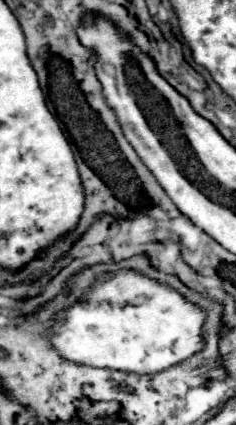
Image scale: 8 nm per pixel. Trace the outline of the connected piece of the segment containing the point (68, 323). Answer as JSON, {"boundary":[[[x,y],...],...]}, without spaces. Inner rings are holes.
{"boundary":[[[115,272],[113,278],[103,278],[89,292],[89,302],[75,304],[65,316],[59,316],[55,326],[47,334],[51,336],[51,344],[59,350],[59,354],[71,362],[87,366],[107,366],[137,374],[155,374],[203,348],[201,324],[203,312],[183,296],[179,296],[173,288],[131,272]]]}

